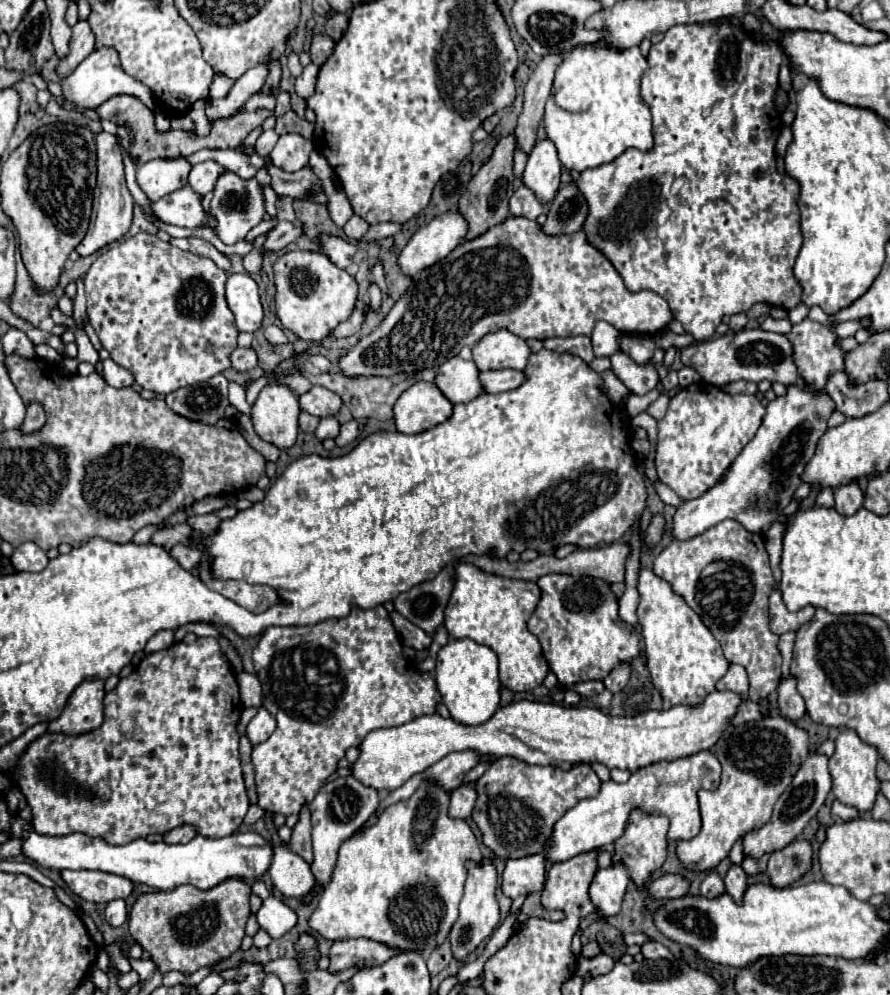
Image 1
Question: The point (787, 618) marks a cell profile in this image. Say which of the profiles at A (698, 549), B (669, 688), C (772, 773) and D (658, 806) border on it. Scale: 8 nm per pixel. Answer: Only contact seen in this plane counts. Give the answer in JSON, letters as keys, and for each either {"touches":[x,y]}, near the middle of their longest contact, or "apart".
{"A":{"touches":[769,616]},"B":"apart","C":"apart","D":"apart"}

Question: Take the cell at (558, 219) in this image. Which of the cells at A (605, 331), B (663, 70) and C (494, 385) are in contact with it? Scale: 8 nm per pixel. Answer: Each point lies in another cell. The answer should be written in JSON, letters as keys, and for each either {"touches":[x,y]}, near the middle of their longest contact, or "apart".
{"A":"apart","B":{"touches":[586,201]},"C":"apart"}

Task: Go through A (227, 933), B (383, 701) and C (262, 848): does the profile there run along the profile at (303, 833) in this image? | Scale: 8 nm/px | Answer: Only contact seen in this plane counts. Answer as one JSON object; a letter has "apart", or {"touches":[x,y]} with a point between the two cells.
{"A":"apart","B":{"touches":[301,807]},"C":"apart"}

